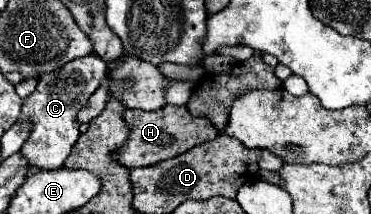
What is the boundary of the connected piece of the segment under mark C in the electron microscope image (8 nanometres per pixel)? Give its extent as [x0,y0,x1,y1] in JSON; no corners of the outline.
[20,53,108,171]

